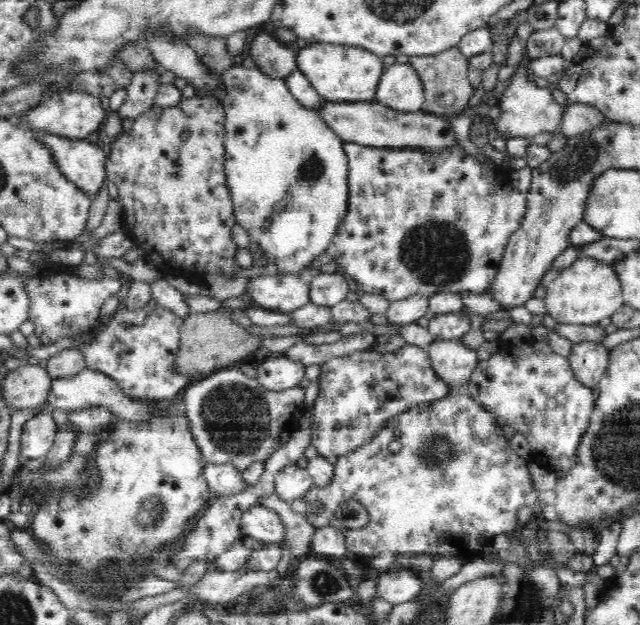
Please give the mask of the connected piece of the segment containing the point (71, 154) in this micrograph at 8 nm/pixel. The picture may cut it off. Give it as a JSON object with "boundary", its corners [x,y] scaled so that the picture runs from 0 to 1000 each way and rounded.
{"boundary":[[[48,208],[53,213],[55,227],[64,230],[67,237],[72,237],[73,243],[78,243],[80,256],[83,256],[86,269],[91,269],[92,275],[97,277],[97,282],[116,293],[128,307],[148,315],[153,304],[159,301],[159,296],[167,288],[164,277],[167,251],[158,235],[153,230],[147,232],[141,227],[128,226],[128,222],[97,221],[94,216]]]}

